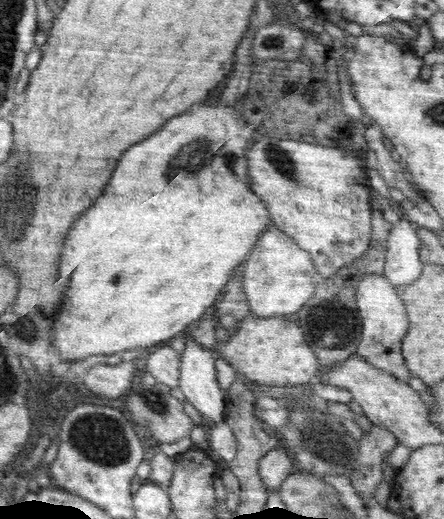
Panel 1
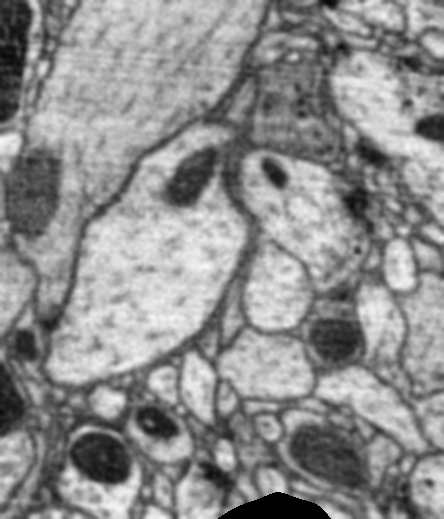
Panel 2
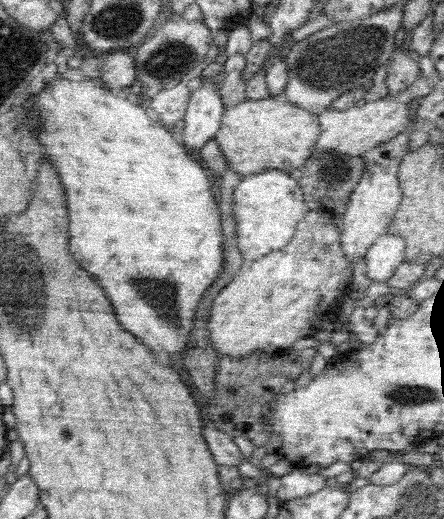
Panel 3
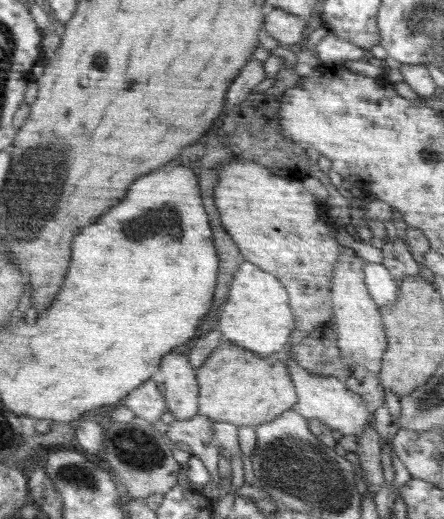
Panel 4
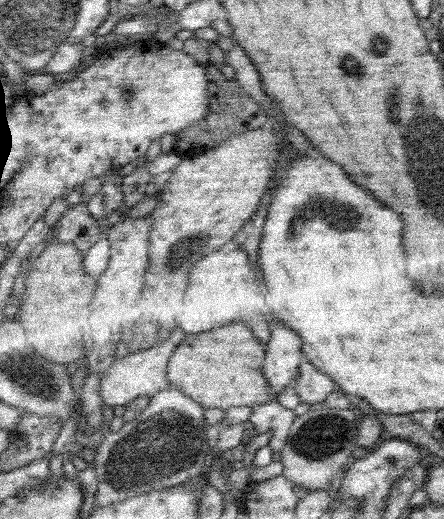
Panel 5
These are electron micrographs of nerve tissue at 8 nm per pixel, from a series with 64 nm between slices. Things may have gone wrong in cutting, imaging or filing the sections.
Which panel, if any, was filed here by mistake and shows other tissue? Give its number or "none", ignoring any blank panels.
none

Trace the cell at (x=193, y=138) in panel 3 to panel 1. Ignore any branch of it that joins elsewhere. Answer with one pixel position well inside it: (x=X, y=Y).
(x=197, y=366)

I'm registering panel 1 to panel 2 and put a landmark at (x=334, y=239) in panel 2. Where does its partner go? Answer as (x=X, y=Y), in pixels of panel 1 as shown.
(x=336, y=224)

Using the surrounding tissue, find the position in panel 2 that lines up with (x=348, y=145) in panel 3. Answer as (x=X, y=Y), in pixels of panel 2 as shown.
(x=344, y=368)

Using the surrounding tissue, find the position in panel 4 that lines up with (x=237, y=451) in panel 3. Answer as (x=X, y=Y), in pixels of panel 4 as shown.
(x=268, y=73)

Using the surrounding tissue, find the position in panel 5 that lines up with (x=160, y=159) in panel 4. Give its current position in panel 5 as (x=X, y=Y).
(x=319, y=143)

